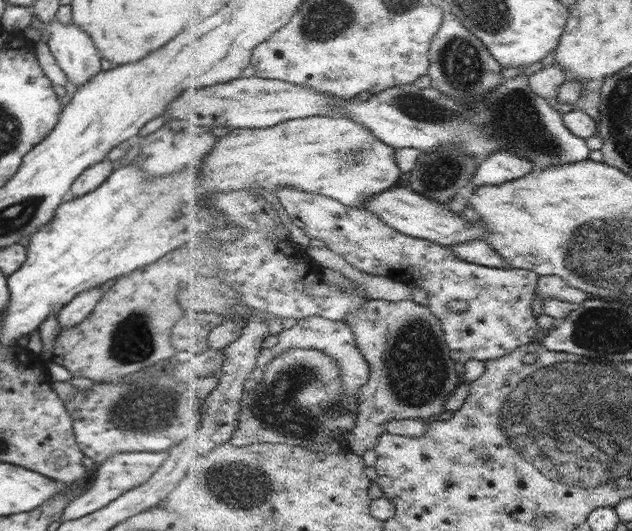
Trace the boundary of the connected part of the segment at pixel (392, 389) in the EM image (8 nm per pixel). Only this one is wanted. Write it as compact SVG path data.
M370 299L366 306L358 312L350 314L350 327L358 336L358 341L364 356L371 366L371 380L358 393L359 421L347 437L349 449L365 457L369 449L374 449L380 443L380 438L387 433L386 424L395 419L422 419L433 421L446 410L446 403L453 393L461 386L463 377L458 375L456 362L452 357L449 341L446 339L442 321L433 313L433 309L420 305L413 299L408 301L384 301L384 299Z

